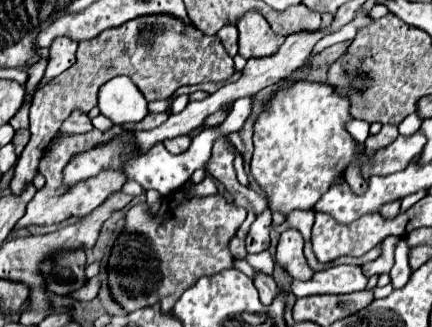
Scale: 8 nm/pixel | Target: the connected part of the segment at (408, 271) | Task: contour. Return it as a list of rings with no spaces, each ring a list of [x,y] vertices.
[[[402,239],[402,241],[396,245],[396,257],[394,257],[396,263],[394,263],[392,271],[390,271],[394,289],[404,287],[404,285],[408,283],[410,275],[412,275],[412,267],[410,267],[410,263],[408,263],[408,253],[410,253],[410,247],[408,247],[406,241]]]

